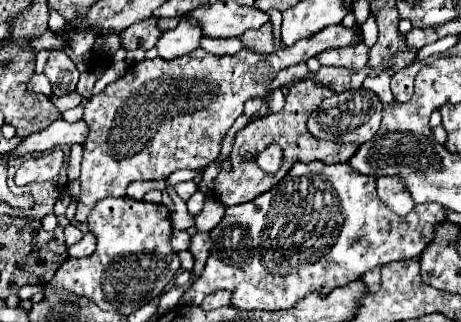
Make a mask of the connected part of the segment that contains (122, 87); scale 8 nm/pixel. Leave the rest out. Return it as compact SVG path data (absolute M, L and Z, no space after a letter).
M331 25L315 33L315 37L303 39L293 47L281 47L277 53L259 55L249 49L241 49L235 55L211 55L203 49L193 51L191 55L183 55L171 61L145 59L129 67L125 75L117 81L109 83L101 93L93 95L85 105L83 121L91 127L89 139L83 145L83 163L81 163L81 193L77 199L77 215L75 221L83 223L91 207L105 197L125 197L125 189L133 181L149 181L149 179L165 179L177 169L203 169L213 163L221 153L221 143L225 133L231 129L233 121L243 113L243 103L249 97L263 97L267 85L277 77L281 69L293 67L297 63L307 61L309 57L317 57L327 49L341 49L359 43L359 25L343 27Z

